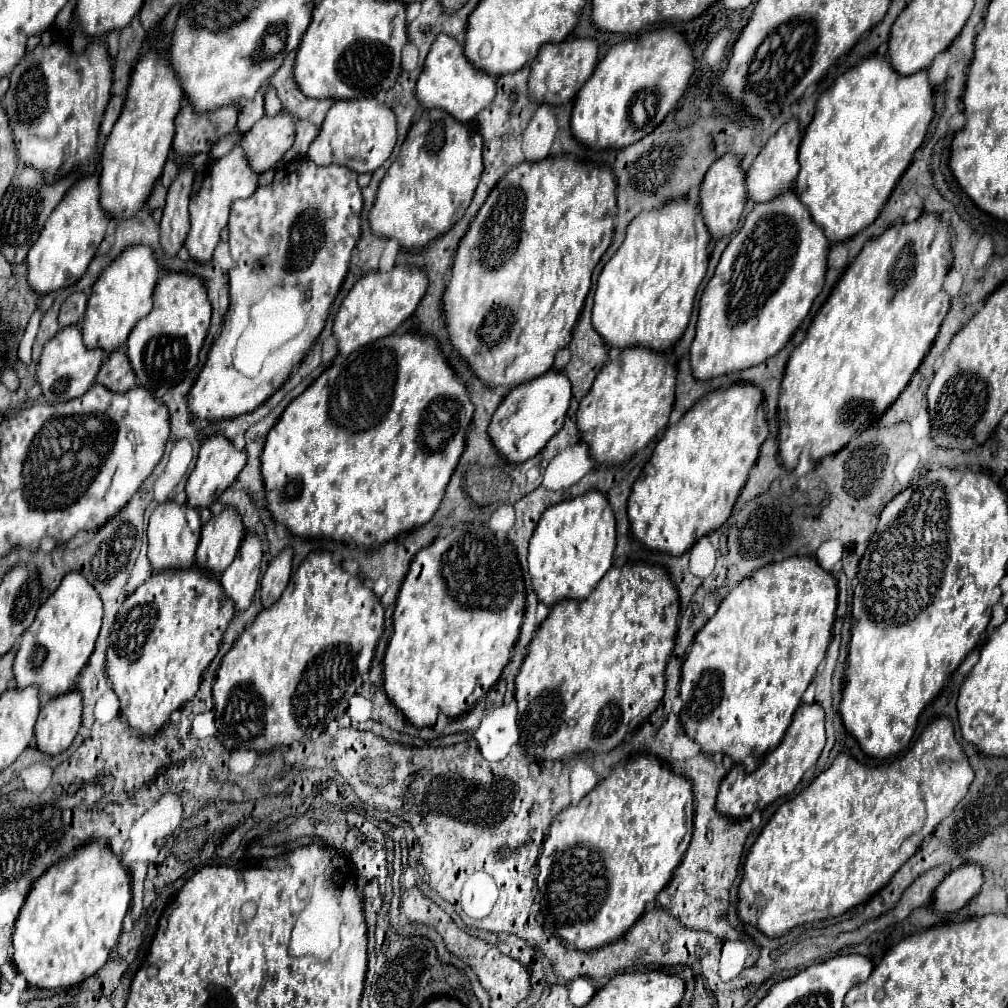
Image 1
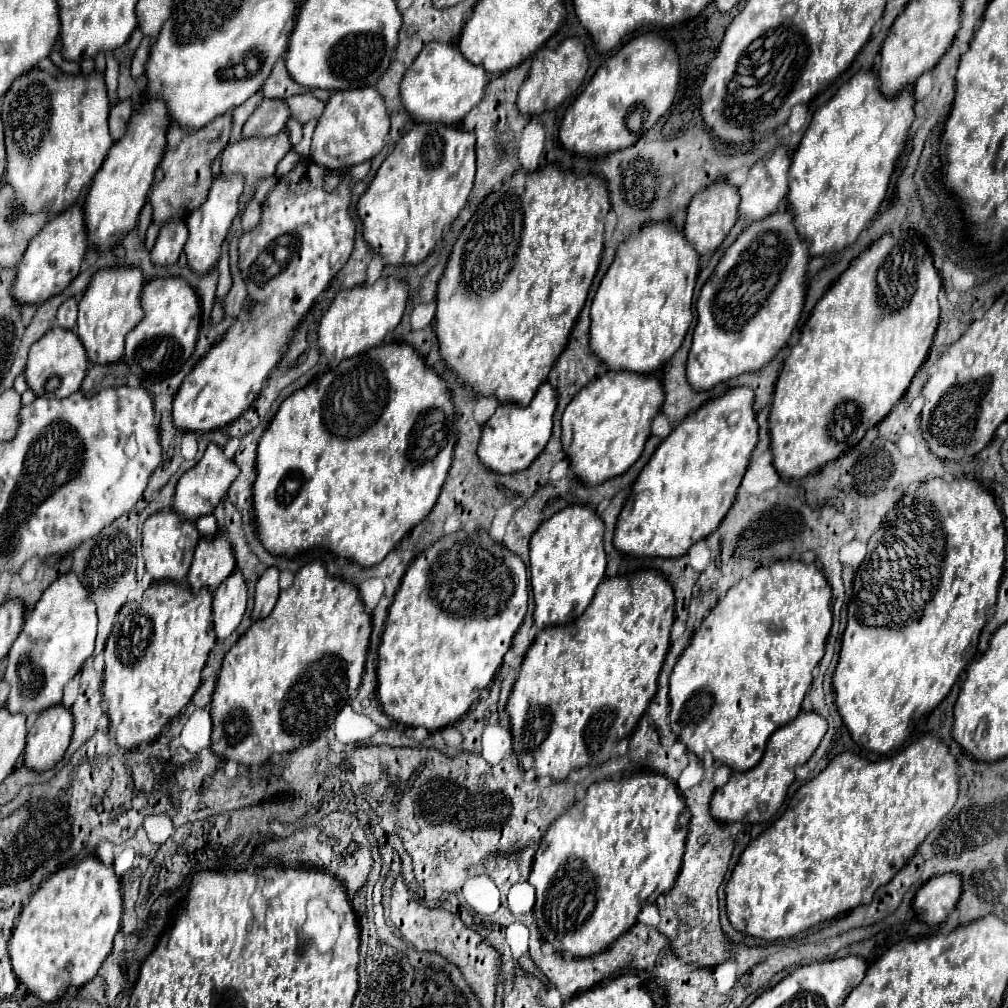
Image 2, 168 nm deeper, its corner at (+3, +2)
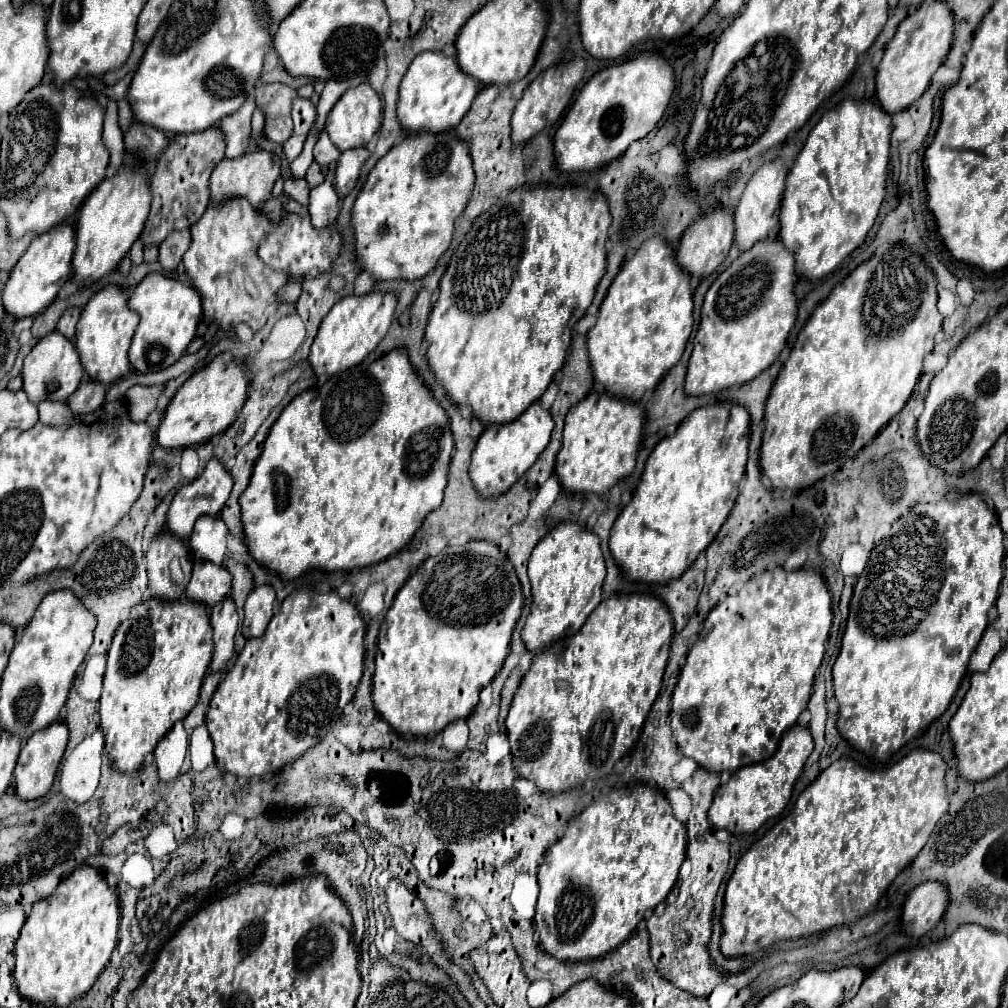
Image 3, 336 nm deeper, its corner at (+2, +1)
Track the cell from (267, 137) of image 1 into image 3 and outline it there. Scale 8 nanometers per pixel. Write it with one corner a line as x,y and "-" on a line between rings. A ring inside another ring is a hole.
251,151
237,159
223,159
211,173
211,201
223,201
229,197
245,197
249,203
265,203
273,183
281,175
281,157
271,151

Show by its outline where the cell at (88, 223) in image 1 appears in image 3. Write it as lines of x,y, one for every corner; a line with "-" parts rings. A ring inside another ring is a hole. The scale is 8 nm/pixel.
61,223
59,227
53,227
51,231
45,231
43,235
37,235
25,255
19,259
19,263
13,267
9,281
3,289
3,305
7,313
19,317
37,315
43,309
47,309
53,299
57,297
63,283
71,277
71,259
75,251
75,229
71,225

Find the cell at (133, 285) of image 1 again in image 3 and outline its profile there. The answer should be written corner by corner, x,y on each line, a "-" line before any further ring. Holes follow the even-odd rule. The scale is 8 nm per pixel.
107,285
105,289
97,291
89,303
85,305
81,319
77,323
77,337
75,345
81,357
81,365
85,373
93,381
101,381
105,385
121,379
129,369
127,349
131,345
131,337
139,325
139,315
127,307
127,293
117,285

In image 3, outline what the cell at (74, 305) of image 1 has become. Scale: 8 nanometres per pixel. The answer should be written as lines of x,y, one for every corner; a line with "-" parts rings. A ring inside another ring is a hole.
69,307
69,309
65,309
65,313
61,315
61,319
57,323
57,331
63,333
67,339
73,339
79,315
81,315
81,307

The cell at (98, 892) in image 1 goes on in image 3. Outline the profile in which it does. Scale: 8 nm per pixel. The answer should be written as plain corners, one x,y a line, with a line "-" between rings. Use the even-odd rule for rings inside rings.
91,865
77,867
67,879
63,879
57,885
57,891
49,903
33,905
33,911
29,913
21,929
21,935
13,951
17,961
13,971
17,991
35,1003
55,1005
55,1007
67,1007
73,999
85,995
111,959
111,951
117,945
119,917
121,917
119,897
115,889
107,885
105,875

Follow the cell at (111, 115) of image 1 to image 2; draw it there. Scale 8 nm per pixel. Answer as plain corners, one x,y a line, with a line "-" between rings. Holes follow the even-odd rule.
122,100
110,110
108,122
110,122
110,134
114,140
120,140
126,134
126,128
130,124
132,114
134,114
134,104
130,100

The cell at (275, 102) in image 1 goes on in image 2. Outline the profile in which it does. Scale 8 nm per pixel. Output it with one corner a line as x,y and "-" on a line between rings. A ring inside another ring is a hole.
310,92
300,94
300,96
292,96
286,102
290,106
292,116
296,116
302,124
306,124
312,118
318,118
322,114
322,110
324,110
324,102
314,98

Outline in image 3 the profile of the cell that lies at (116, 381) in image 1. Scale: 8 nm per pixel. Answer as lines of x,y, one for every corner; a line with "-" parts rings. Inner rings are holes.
83,381
67,403
75,413
93,413
103,401
105,401
105,385
99,381

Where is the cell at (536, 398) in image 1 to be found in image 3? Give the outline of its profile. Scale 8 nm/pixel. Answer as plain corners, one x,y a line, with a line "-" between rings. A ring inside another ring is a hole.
539,401
531,403
529,409
509,425
489,425
477,441
469,467
469,477
481,497
497,497
505,493
545,451
553,425
551,413
543,409

